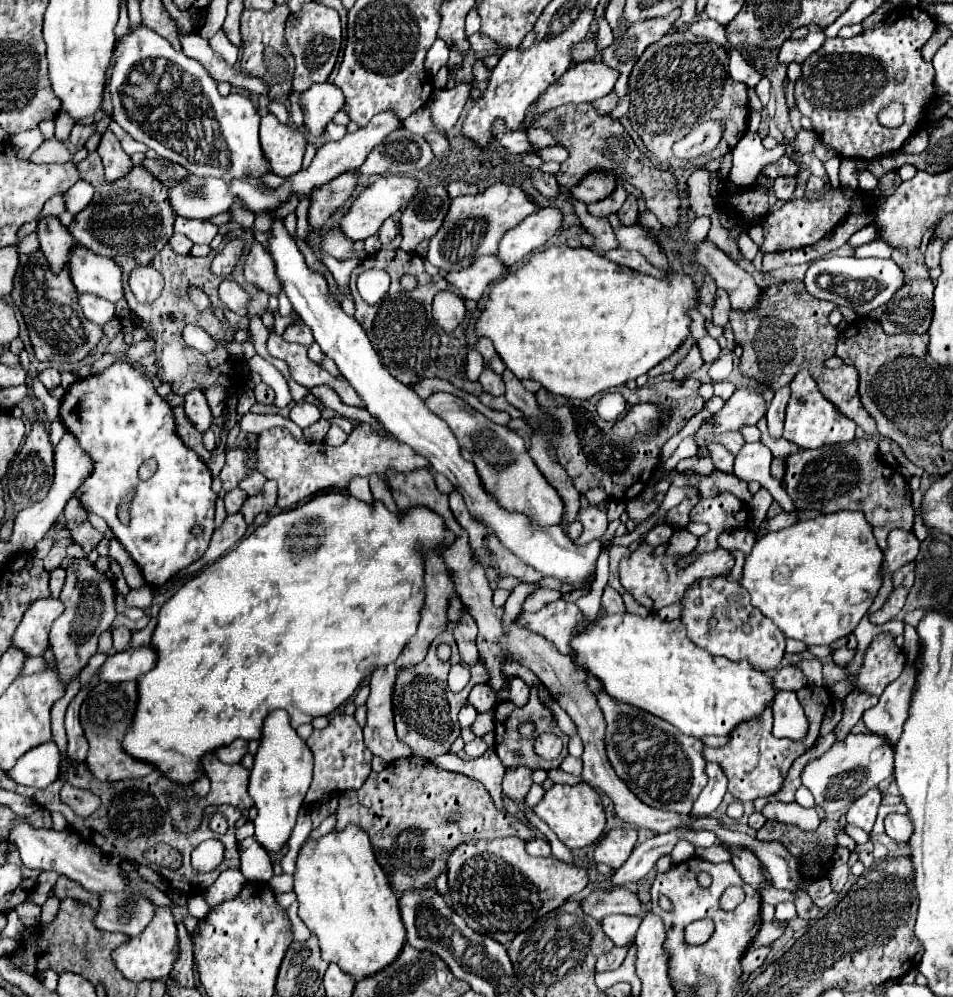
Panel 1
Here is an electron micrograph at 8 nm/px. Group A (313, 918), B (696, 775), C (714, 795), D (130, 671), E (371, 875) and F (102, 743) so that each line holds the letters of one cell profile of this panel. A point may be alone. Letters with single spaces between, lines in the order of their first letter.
A E
B
C
D
F

